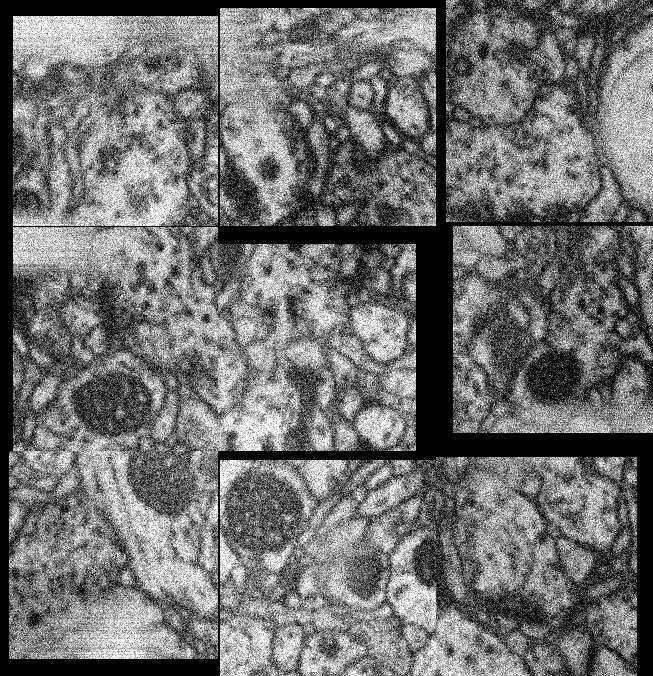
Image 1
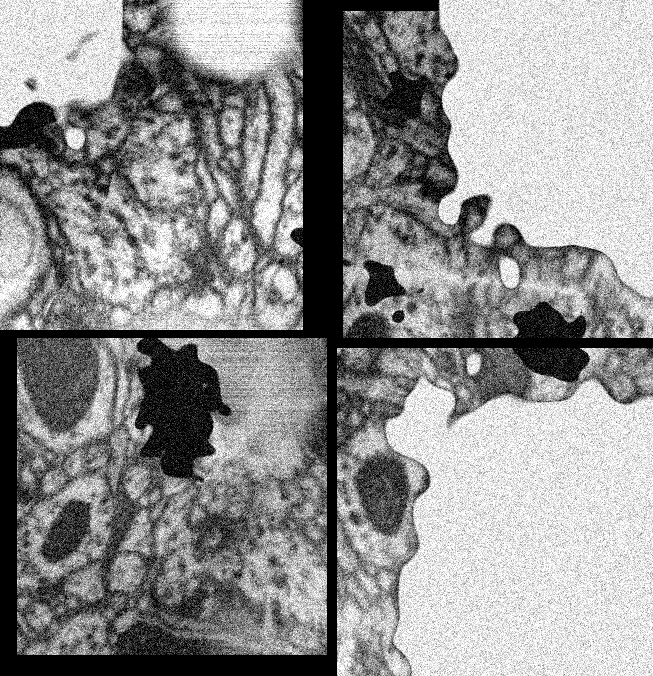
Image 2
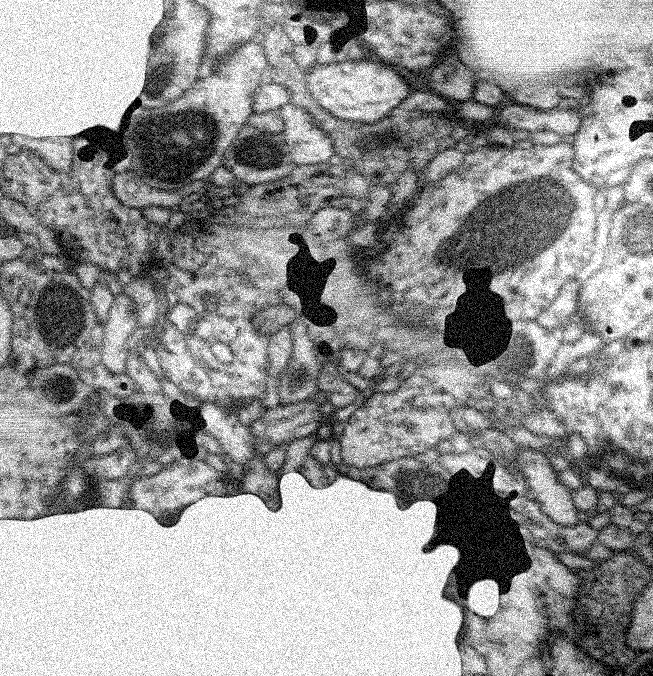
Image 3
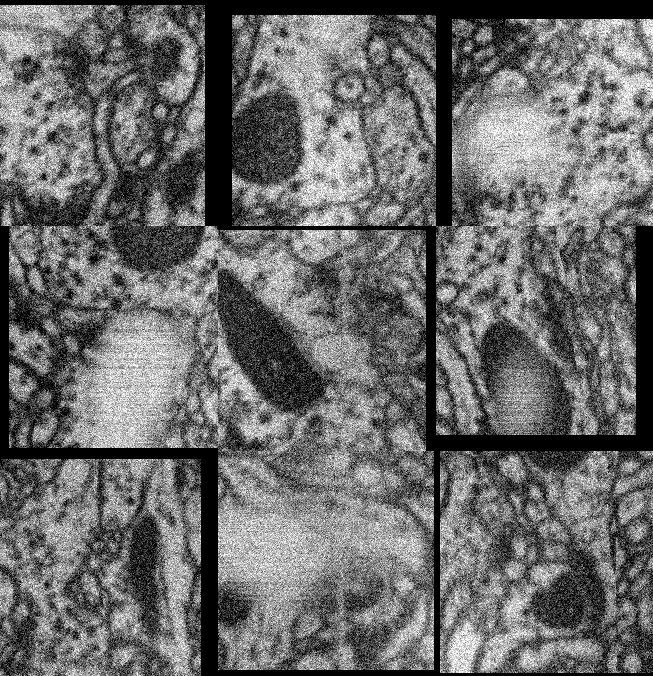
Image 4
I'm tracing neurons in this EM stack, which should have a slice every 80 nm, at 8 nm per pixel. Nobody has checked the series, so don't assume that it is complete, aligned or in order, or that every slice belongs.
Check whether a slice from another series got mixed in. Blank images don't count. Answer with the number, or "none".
3

